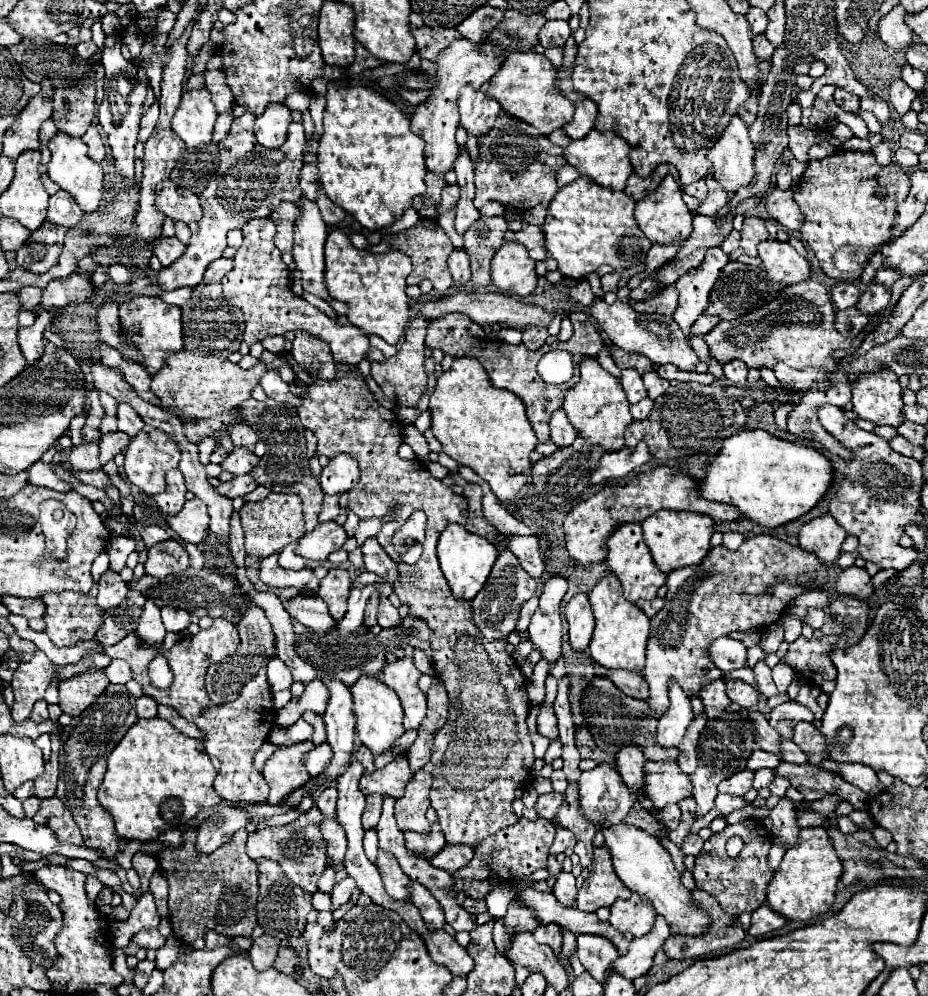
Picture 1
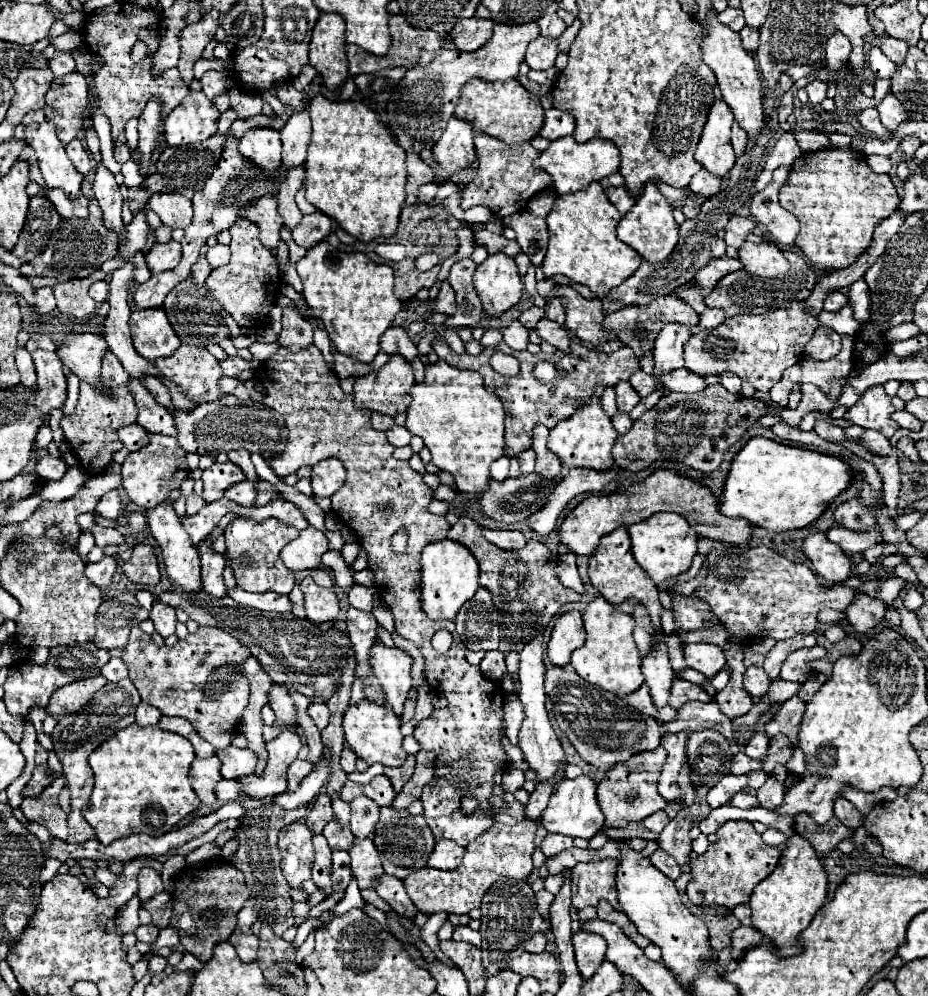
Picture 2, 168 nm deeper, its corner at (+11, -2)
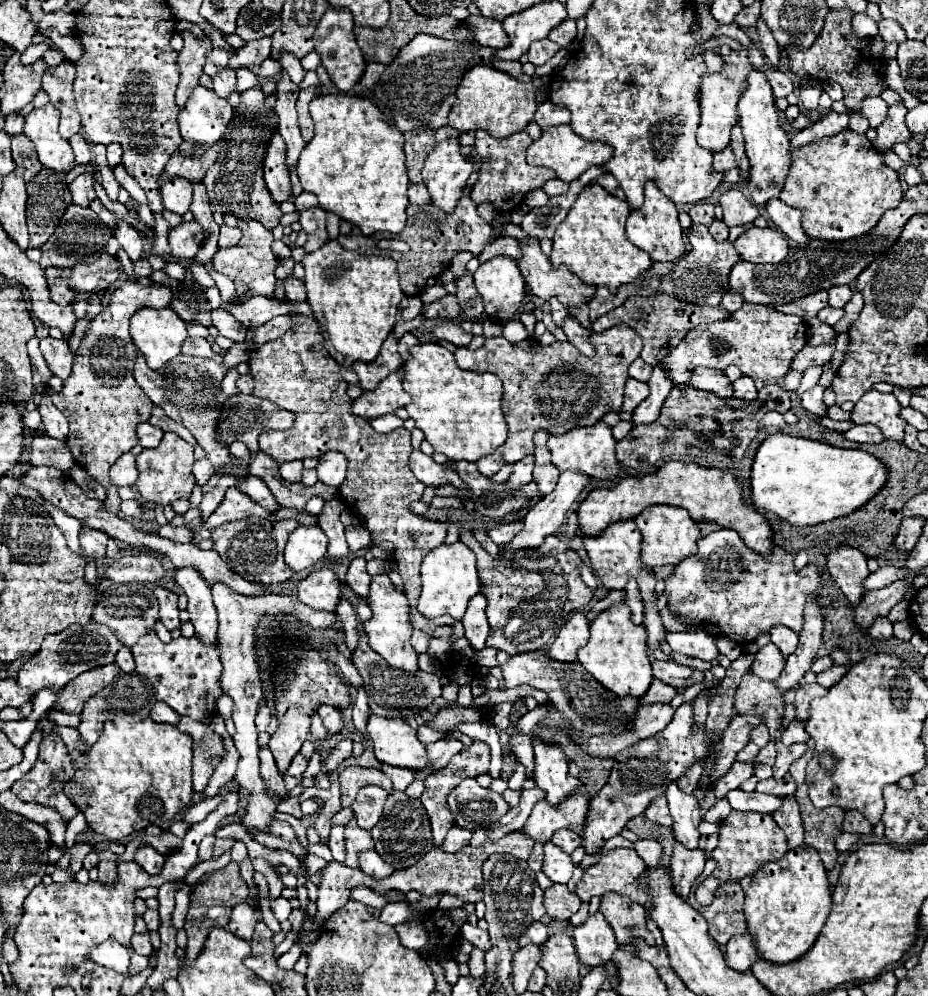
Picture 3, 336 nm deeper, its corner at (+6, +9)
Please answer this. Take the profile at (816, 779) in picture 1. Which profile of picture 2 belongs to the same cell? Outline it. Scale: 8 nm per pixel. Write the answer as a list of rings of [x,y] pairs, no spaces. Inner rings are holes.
[[[837,798],[835,800],[835,816],[847,826],[847,828],[859,828],[861,826],[861,820],[863,820],[863,816],[861,816],[861,812],[849,802],[849,800],[845,800],[845,798]]]

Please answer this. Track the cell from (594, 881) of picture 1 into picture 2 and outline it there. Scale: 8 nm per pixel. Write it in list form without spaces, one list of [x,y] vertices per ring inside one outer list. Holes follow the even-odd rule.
[[[601,860],[601,862],[587,862],[577,864],[573,868],[573,896],[571,904],[575,908],[597,906],[599,900],[611,902],[613,908],[619,908],[617,902],[617,888],[615,888],[615,874],[617,874],[617,860]]]

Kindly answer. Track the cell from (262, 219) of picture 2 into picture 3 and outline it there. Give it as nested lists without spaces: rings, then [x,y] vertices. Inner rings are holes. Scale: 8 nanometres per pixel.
[[[254,87],[242,93],[242,101],[238,107],[234,107],[234,115],[238,117],[238,123],[234,119],[228,125],[228,131],[224,133],[224,139],[228,141],[226,149],[218,155],[218,161],[206,177],[202,179],[210,197],[210,203],[220,213],[236,215],[238,219],[256,219],[266,229],[274,229],[282,217],[282,211],[278,203],[272,199],[270,191],[266,189],[266,183],[262,179],[262,157],[270,139],[270,133],[274,133],[278,117],[274,109],[264,109],[264,93],[262,89]]]

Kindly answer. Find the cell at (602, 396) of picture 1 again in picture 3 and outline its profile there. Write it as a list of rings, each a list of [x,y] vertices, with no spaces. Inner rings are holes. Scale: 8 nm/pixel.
[[[598,421],[590,427],[576,427],[562,435],[552,435],[548,439],[548,449],[552,453],[552,463],[560,471],[580,471],[590,475],[592,479],[612,479],[618,473],[618,459],[616,459],[616,439],[612,435],[610,425]]]

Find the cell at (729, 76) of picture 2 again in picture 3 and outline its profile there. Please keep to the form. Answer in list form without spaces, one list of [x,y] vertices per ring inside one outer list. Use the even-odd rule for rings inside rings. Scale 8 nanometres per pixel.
[[[752,69],[746,77],[748,87],[740,95],[738,113],[740,113],[740,127],[746,141],[746,155],[750,159],[750,195],[758,207],[764,207],[768,199],[778,197],[790,169],[790,135],[782,129],[778,109],[774,105],[772,87],[760,69]]]

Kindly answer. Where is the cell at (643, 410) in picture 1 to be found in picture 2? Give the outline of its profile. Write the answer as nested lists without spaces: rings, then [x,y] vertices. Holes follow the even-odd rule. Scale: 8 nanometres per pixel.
[[[617,412],[615,414],[615,418],[613,418],[613,428],[617,430],[617,434],[619,436],[623,436],[625,432],[629,432],[629,428],[631,428],[631,418],[629,418],[629,414],[621,414],[621,412]]]

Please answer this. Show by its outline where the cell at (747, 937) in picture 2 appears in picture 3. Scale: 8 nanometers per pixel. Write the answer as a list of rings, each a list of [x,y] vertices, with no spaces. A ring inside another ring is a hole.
[[[750,933],[734,935],[726,945],[726,965],[730,965],[736,971],[748,971],[752,963],[758,959],[756,941]]]

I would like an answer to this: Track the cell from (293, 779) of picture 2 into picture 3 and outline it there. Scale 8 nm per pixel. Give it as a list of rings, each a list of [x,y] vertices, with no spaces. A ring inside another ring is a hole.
[[[298,753],[298,755],[292,759],[292,763],[290,763],[290,767],[288,767],[286,775],[284,775],[286,791],[290,791],[290,789],[294,789],[298,783],[302,783],[302,775],[304,775],[306,767],[308,767],[308,759],[306,759],[302,753]]]

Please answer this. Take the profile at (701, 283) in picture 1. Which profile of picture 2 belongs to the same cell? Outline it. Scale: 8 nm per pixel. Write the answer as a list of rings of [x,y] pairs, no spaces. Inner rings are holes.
[[[665,324],[665,328],[659,332],[655,340],[653,378],[655,378],[655,390],[661,390],[661,394],[667,392],[661,376],[683,366],[683,344],[689,340],[689,336],[691,336],[691,330],[687,326]]]

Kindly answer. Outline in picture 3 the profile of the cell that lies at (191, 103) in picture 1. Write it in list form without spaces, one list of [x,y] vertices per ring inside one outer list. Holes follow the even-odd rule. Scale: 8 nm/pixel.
[[[198,85],[186,105],[178,111],[178,125],[186,141],[196,141],[210,147],[222,139],[232,117],[234,109],[226,99],[218,97],[214,89]]]

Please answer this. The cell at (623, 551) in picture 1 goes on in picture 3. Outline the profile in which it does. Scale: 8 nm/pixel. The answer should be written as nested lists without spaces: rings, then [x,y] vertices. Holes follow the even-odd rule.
[[[628,519],[628,521],[618,521],[618,523],[608,525],[598,537],[584,537],[584,549],[588,551],[594,573],[600,577],[600,581],[606,589],[624,589],[630,579],[638,581],[640,591],[642,591],[642,599],[646,605],[646,609],[644,609],[644,629],[648,631],[646,649],[648,649],[648,653],[654,653],[654,651],[662,649],[662,641],[666,641],[668,631],[664,629],[660,613],[656,609],[658,597],[656,597],[654,587],[656,587],[658,579],[654,577],[652,571],[644,571],[644,563],[640,559],[640,541],[642,541],[640,529],[636,527],[636,523],[632,519]]]

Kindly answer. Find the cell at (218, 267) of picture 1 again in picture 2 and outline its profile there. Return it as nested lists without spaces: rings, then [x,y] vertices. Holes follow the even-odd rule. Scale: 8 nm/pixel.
[[[215,244],[213,248],[209,248],[207,252],[207,260],[211,264],[211,268],[219,268],[219,266],[225,266],[229,262],[229,246],[223,246],[223,244]]]

